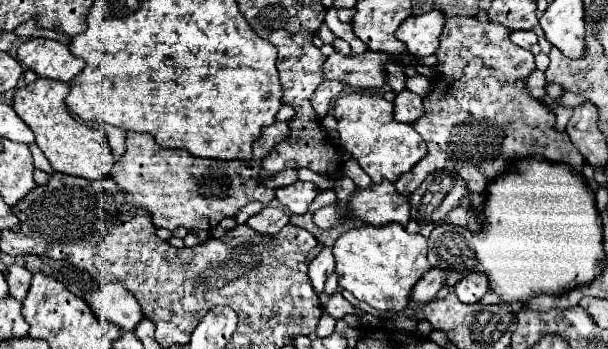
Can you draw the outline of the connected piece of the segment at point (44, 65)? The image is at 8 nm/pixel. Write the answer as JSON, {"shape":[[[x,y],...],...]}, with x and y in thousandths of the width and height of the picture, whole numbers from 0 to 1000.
{"shape":[[[49,109],[30,132],[30,172],[69,223],[115,235],[138,178],[115,155],[112,132],[79,109]]]}

